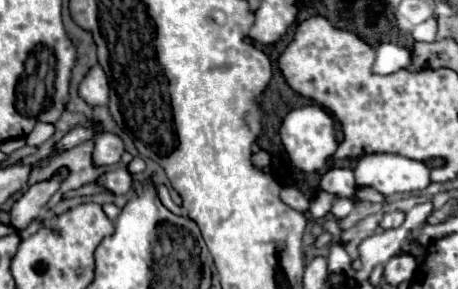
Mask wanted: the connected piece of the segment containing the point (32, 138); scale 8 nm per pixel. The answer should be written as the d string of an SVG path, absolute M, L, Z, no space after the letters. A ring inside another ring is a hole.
M36 124L36 128L26 136L26 142L30 146L38 146L38 144L46 142L52 134L54 134L54 126L52 124Z

